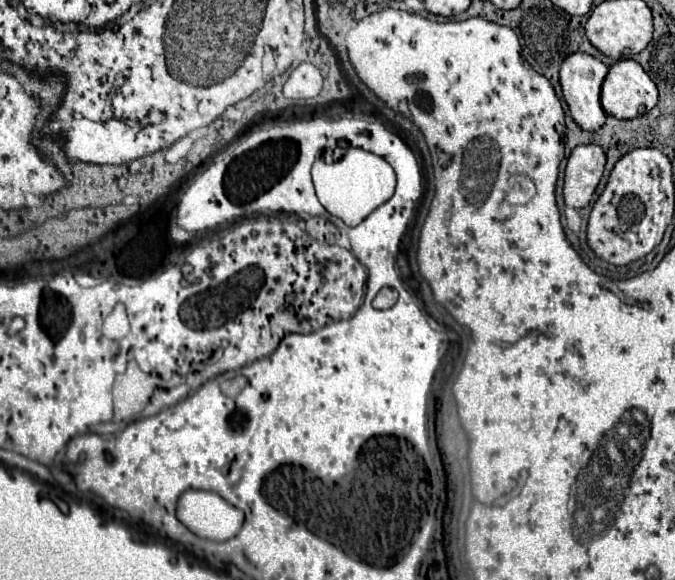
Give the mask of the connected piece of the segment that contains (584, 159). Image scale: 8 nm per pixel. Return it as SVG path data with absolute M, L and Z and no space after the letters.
M578 145L572 149L564 171L564 203L566 207L586 207L600 183L606 155L598 145Z

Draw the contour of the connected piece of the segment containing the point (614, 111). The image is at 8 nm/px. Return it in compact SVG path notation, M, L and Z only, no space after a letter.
M634 59L614 63L602 83L602 109L616 119L634 119L640 107L650 111L658 103L658 89Z

